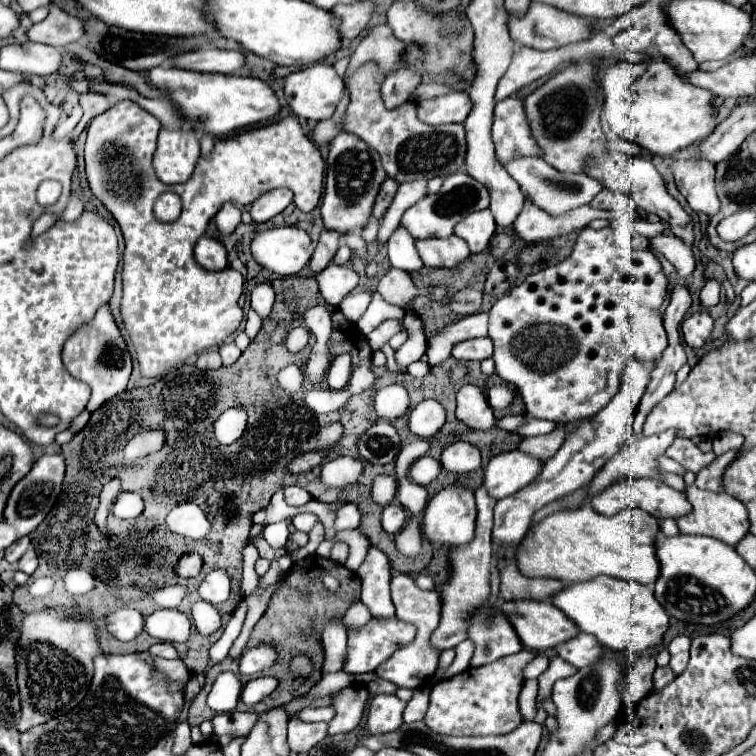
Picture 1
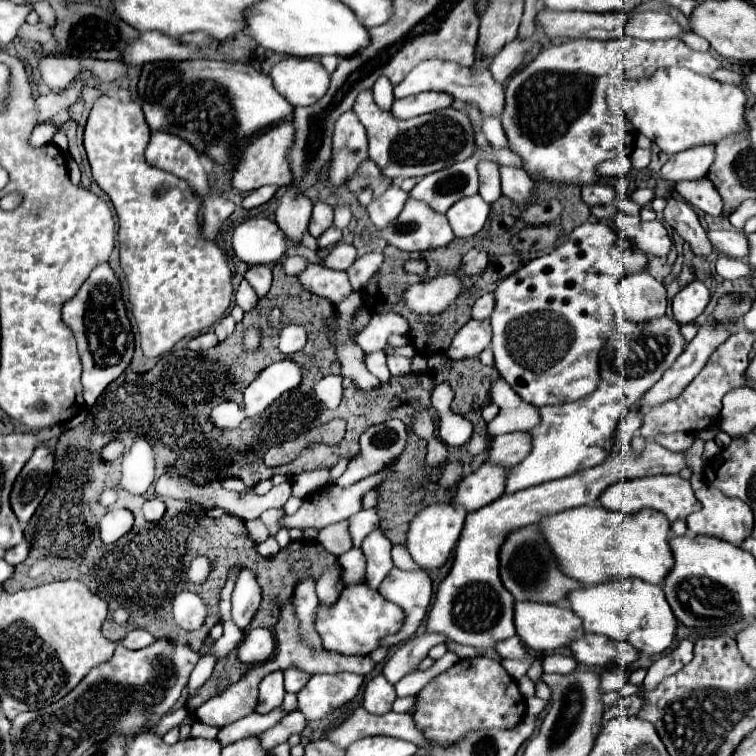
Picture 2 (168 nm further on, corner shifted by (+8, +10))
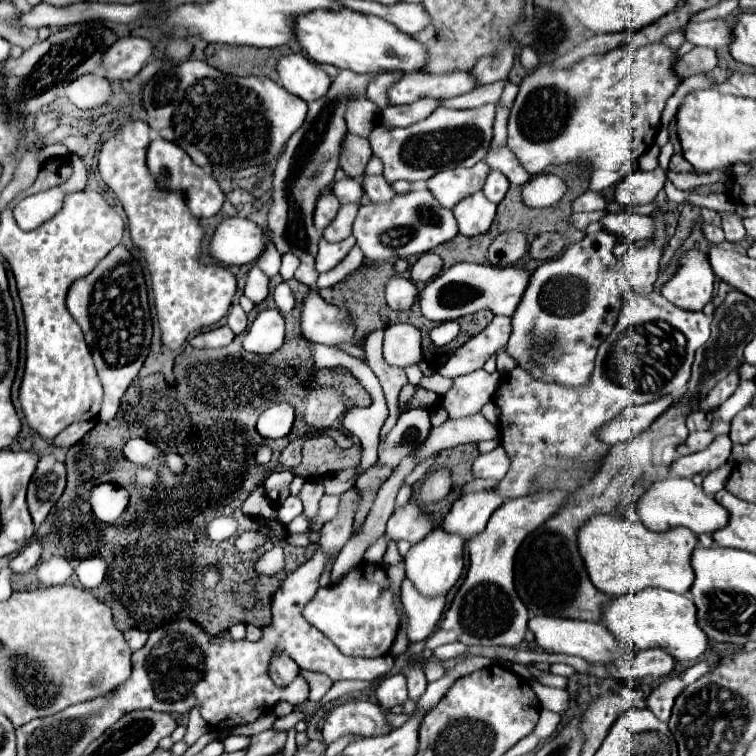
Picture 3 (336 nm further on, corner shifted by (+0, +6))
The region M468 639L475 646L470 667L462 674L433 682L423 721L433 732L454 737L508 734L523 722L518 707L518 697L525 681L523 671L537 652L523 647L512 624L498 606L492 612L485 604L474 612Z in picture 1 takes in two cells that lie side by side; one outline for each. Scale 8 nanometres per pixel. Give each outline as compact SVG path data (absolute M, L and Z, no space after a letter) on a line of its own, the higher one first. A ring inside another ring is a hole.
M486 604L474 612L468 628L468 639L475 646L470 667L491 664L504 656L517 654L524 648L499 607L492 612Z
M523 648L491 664L469 667L452 678L433 682L423 721L433 732L454 737L508 734L520 726L518 697L524 684L524 668L537 652Z

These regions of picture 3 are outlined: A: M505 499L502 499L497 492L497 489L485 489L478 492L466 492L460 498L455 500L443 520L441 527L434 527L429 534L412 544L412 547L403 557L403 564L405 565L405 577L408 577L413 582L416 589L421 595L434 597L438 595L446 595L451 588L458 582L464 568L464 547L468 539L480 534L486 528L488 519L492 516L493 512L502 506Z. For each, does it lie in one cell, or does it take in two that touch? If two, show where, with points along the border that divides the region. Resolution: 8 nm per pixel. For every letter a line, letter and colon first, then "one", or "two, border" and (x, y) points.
A: two, border (441, 527), (461, 535), (465, 542)

